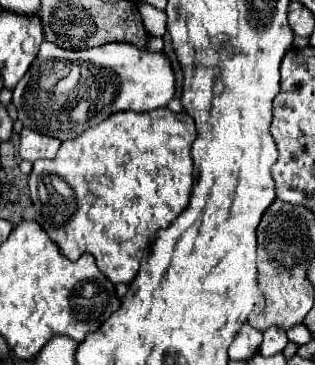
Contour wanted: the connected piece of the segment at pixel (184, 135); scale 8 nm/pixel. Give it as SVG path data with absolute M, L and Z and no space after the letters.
M158 108L158 110L152 110L152 112L116 112L116 114L112 114L110 118L100 122L98 126L92 126L92 128L84 130L74 140L62 142L56 158L34 162L34 170L30 174L30 198L32 198L34 208L36 208L38 224L50 234L50 238L60 246L62 254L68 260L78 260L80 254L90 252L96 258L98 268L106 274L106 278L110 282L114 282L114 284L120 284L120 282L130 284L134 280L134 276L138 274L138 268L140 268L140 262L142 262L142 256L144 256L142 250L146 250L152 244L152 240L154 240L154 236L156 236L156 232L160 228L166 228L182 212L182 208L186 206L186 202L190 198L190 192L192 192L190 146L192 146L194 138L196 138L194 118L190 118L190 114L186 114L186 112L176 114L176 112L168 110L168 108Z

